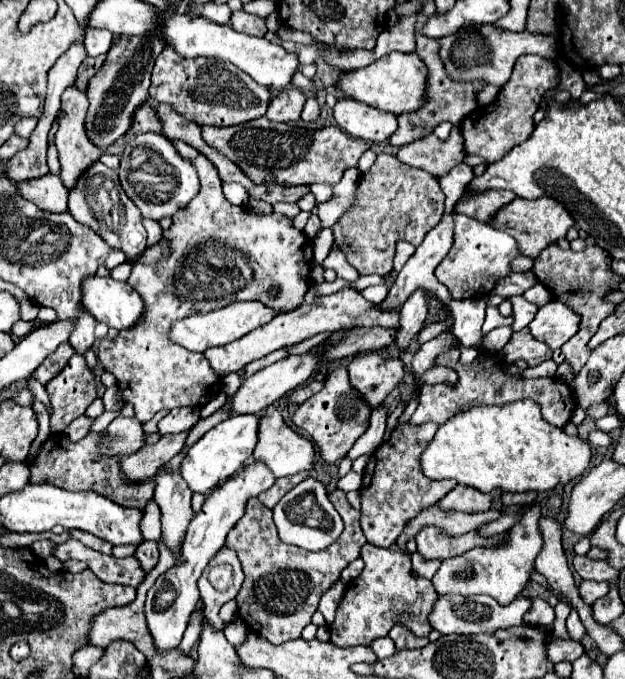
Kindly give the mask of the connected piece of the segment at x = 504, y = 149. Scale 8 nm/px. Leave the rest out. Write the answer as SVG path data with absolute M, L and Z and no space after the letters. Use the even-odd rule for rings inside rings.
M535 54L521 56L513 68L511 80L505 84L505 88L501 88L499 96L491 104L477 108L461 122L461 134L465 138L467 154L481 156L491 164L501 160L517 144L525 142L533 134L535 128L533 114L539 110L545 92L557 86L559 86L559 70L553 60ZM535 94L537 94L537 102L535 102Z

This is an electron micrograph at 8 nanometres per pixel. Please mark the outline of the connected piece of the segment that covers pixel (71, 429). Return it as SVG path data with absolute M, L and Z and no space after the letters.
M79 416L77 420L73 420L73 422L63 430L63 434L65 434L71 442L77 442L77 440L81 440L81 438L85 438L85 436L89 434L91 424L93 424L91 418L87 418L87 416Z

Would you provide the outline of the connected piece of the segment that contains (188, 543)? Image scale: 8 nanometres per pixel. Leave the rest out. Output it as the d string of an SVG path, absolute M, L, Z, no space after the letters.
M253 460L253 462L247 462L235 476L231 476L229 480L219 484L215 490L211 490L211 494L203 502L199 514L195 514L195 518L187 530L183 550L181 550L183 562L175 564L165 574L161 574L157 578L157 582L151 586L151 590L147 592L145 618L147 618L147 628L149 628L151 636L155 638L157 652L167 652L167 650L179 646L179 642L185 634L185 628L189 624L189 616L195 608L195 602L199 600L197 578L201 576L207 562L215 556L215 552L225 544L227 532L245 514L247 500L251 496L257 496L259 492L271 488L275 480L276 478L263 462Z

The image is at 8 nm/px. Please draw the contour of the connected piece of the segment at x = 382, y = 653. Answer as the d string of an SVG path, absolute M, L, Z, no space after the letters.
M379 638L379 640L373 640L371 644L369 644L369 648L375 652L375 656L377 658L389 658L389 656L393 656L395 654L395 644L393 644L393 640L391 638Z

